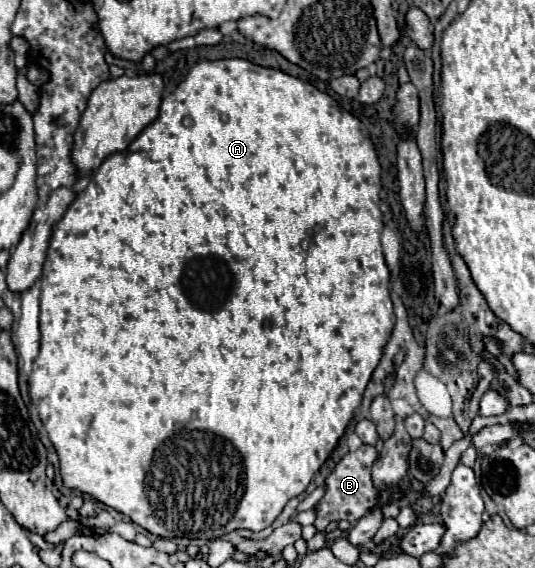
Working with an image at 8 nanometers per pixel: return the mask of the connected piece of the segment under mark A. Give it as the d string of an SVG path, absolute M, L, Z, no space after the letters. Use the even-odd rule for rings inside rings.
M218 59L218 61L200 61L196 63L186 79L176 87L174 93L170 93L162 105L160 105L160 115L154 123L150 123L138 137L132 141L132 145L124 153L114 153L110 155L98 169L92 173L90 185L78 193L76 201L68 207L64 217L56 223L48 247L48 257L44 263L44 273L40 277L40 353L34 359L34 369L32 369L32 387L30 387L30 397L38 407L40 419L44 423L44 429L48 431L48 437L52 445L56 447L56 453L60 457L60 475L64 485L70 489L78 489L82 493L92 495L94 499L102 501L104 505L120 511L122 515L130 517L136 525L144 527L146 531L164 537L164 539L174 539L174 537L186 537L186 539L218 539L234 529L252 529L252 531L262 531L272 525L272 521L282 513L284 505L292 499L298 497L300 493L306 491L310 485L312 477L316 471L322 467L322 463L328 459L332 449L336 447L338 439L344 435L344 429L348 421L352 419L354 409L360 405L364 389L370 381L372 371L376 369L382 349L386 341L390 339L390 333L396 323L396 315L392 309L390 301L390 271L386 267L384 255L382 255L382 245L380 245L380 235L382 235L382 213L378 209L380 203L380 163L378 155L374 151L374 143L370 139L370 133L362 125L360 119L356 119L352 113L340 109L334 97L328 93L318 91L314 85L292 77L284 71L278 69L268 69L268 67L256 67L246 59ZM264 321L272 323L272 329L264 329Z

